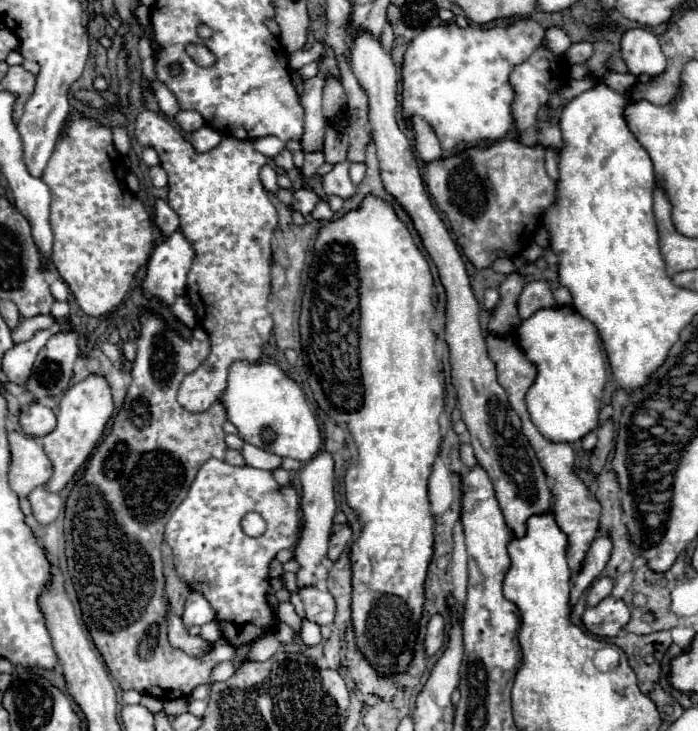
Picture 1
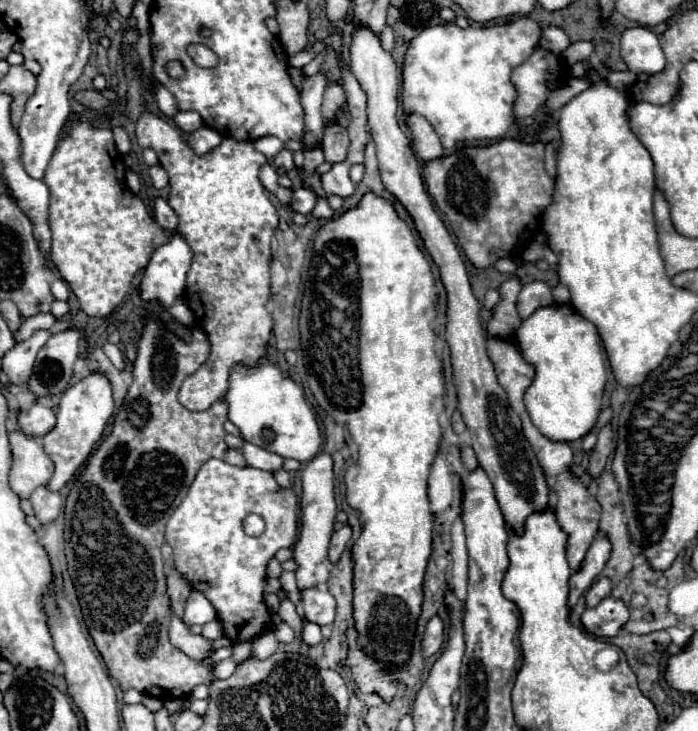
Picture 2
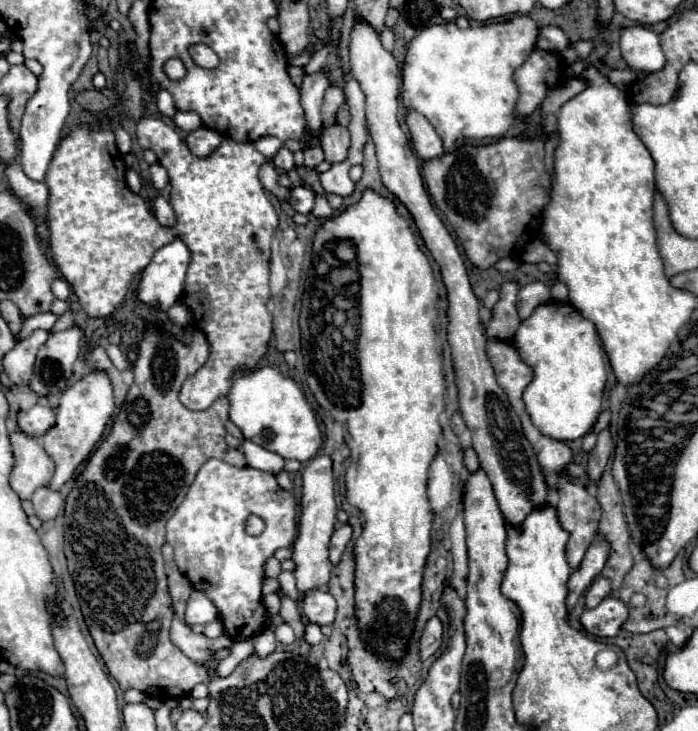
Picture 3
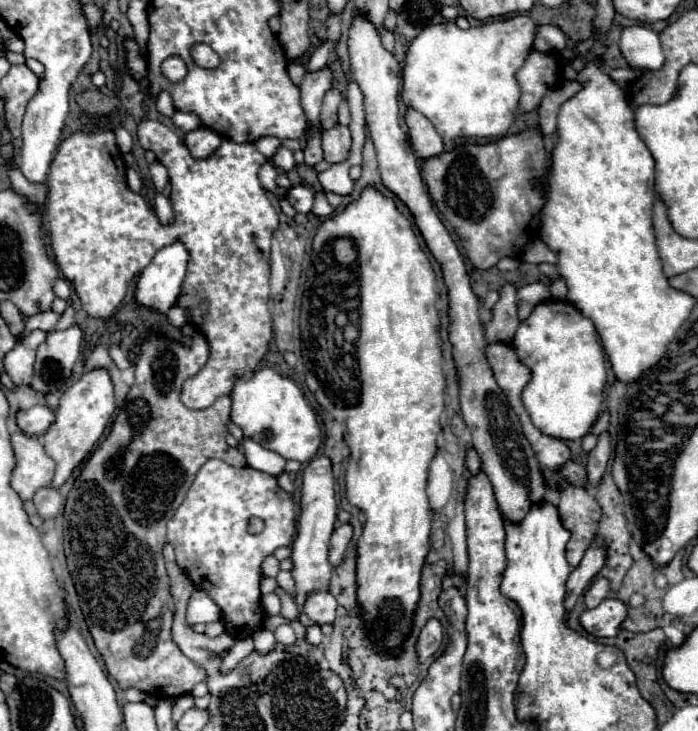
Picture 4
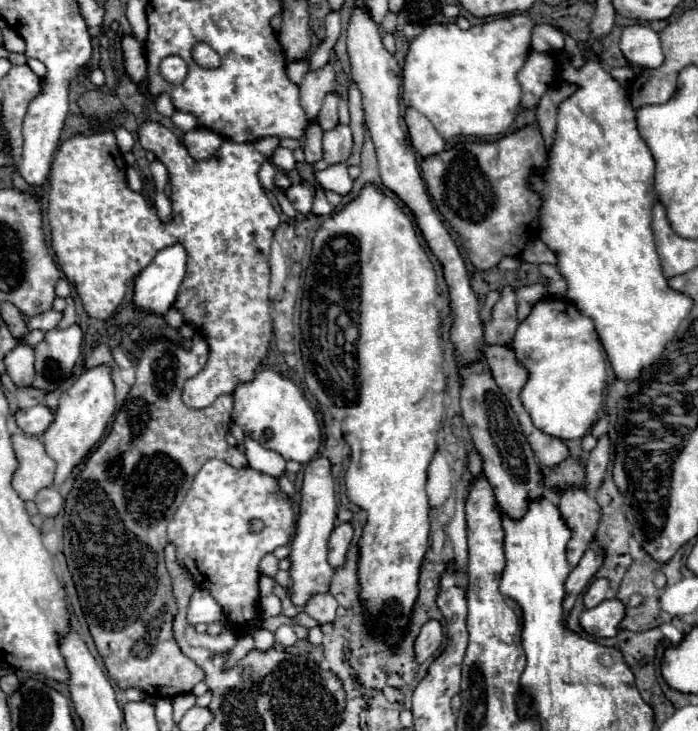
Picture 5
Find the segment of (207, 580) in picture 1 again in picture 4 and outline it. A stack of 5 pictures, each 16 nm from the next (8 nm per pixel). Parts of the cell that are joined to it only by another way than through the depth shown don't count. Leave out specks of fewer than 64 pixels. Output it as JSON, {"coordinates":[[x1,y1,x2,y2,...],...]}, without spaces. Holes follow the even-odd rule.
{"coordinates":[[208,460,200,472,196,474,184,502,176,510,174,518,168,522,168,542,176,550,176,562,184,568,194,586,206,590,224,614,226,628,242,638,248,636,262,622,262,608,260,608,260,562,264,556,272,554,280,546,288,546,296,534,296,514,294,514,294,500,290,494,280,490,274,476,254,470,250,466,234,468,222,460],[250,518,264,520,264,530,260,534,248,532]]}

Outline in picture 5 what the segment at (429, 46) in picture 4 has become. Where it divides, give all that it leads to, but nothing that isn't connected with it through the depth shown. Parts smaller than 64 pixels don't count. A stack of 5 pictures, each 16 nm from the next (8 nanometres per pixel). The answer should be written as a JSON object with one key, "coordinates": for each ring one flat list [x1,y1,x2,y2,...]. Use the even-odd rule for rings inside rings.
{"coordinates":[[526,14,502,16,470,30,460,30,454,22,430,24,408,48,402,100,424,114,446,142,460,134,506,134,522,106,518,72,530,54,532,26,534,22]]}

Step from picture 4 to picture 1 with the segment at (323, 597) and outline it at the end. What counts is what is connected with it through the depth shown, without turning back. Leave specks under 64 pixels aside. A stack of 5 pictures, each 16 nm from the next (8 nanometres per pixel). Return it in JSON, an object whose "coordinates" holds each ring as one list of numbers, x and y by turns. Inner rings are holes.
{"coordinates":[[312,586,312,588,298,590,298,594,300,594,302,602,304,602,306,618,310,622,316,622,318,626,332,624,334,610,336,610,336,602,334,602,334,598,332,598,330,592]]}

